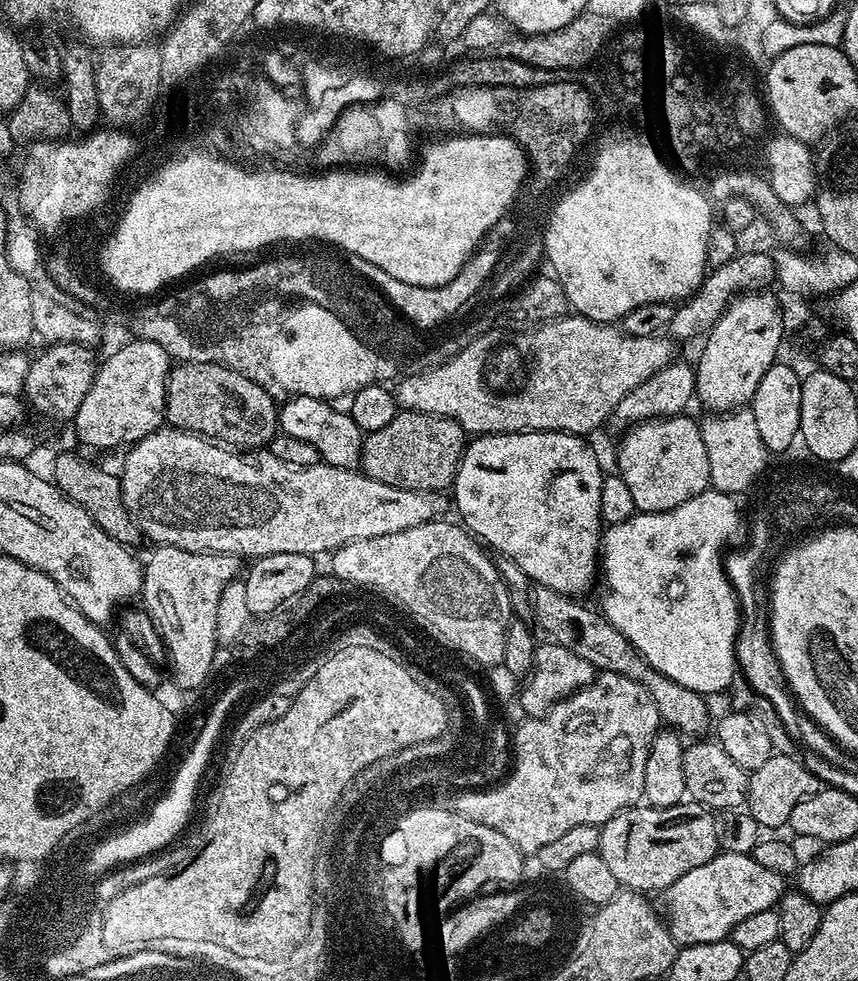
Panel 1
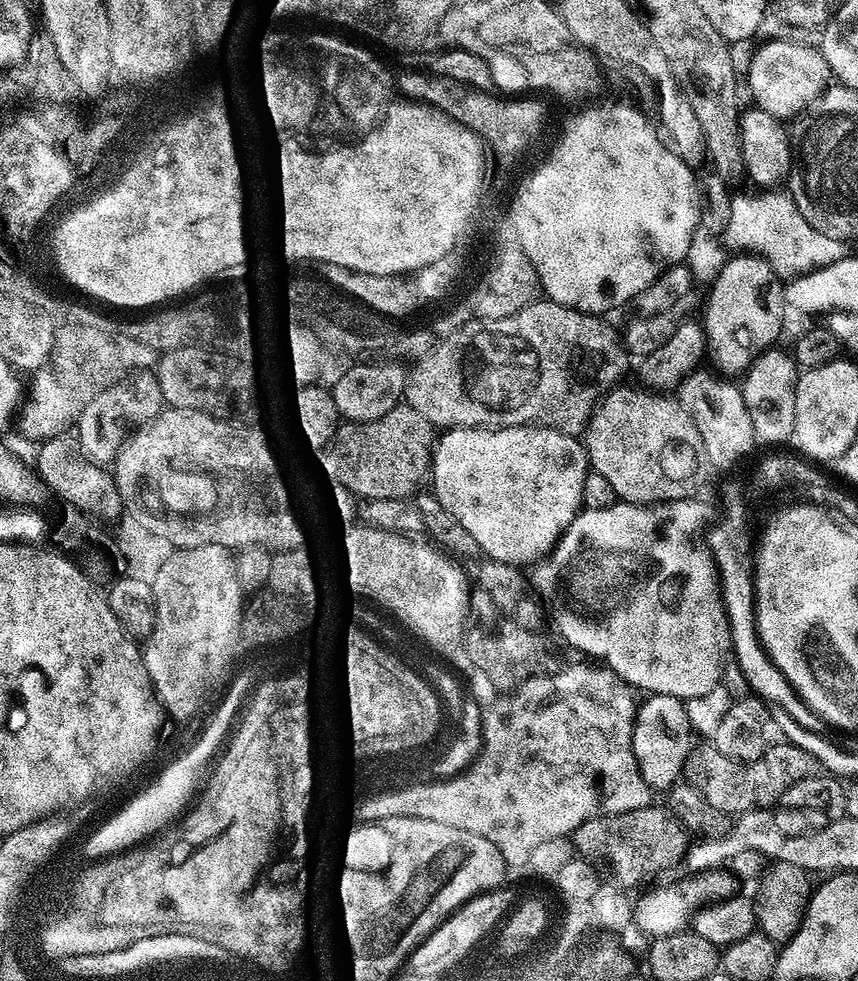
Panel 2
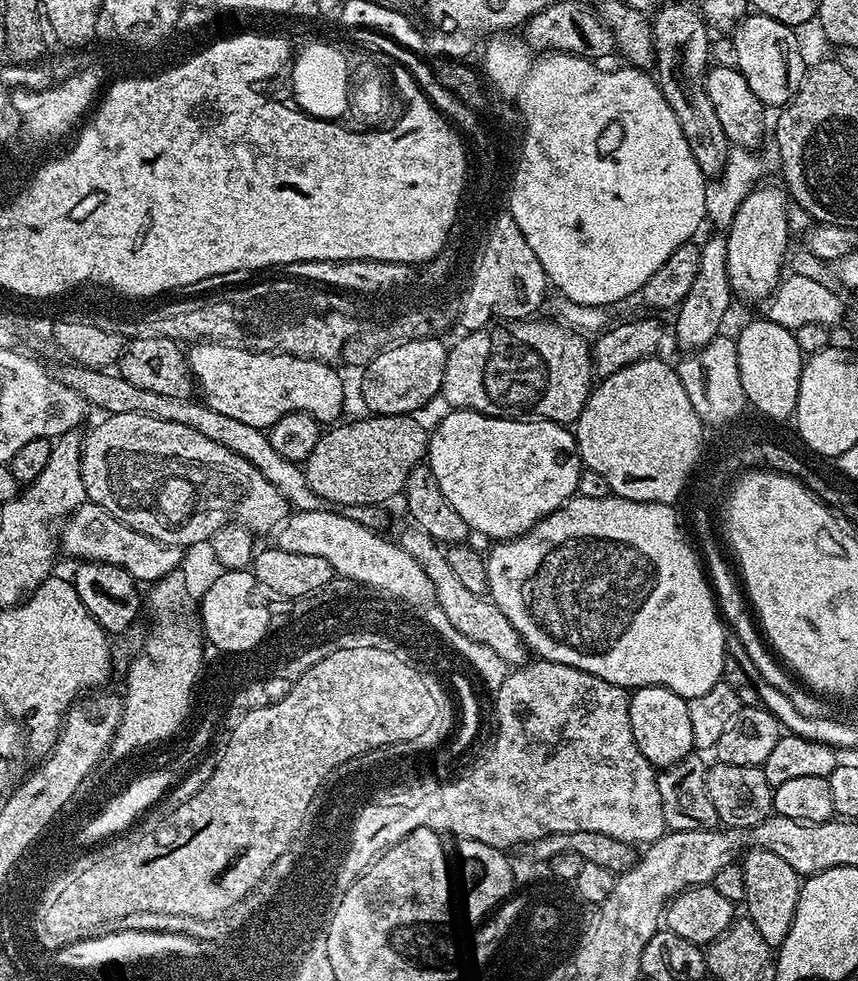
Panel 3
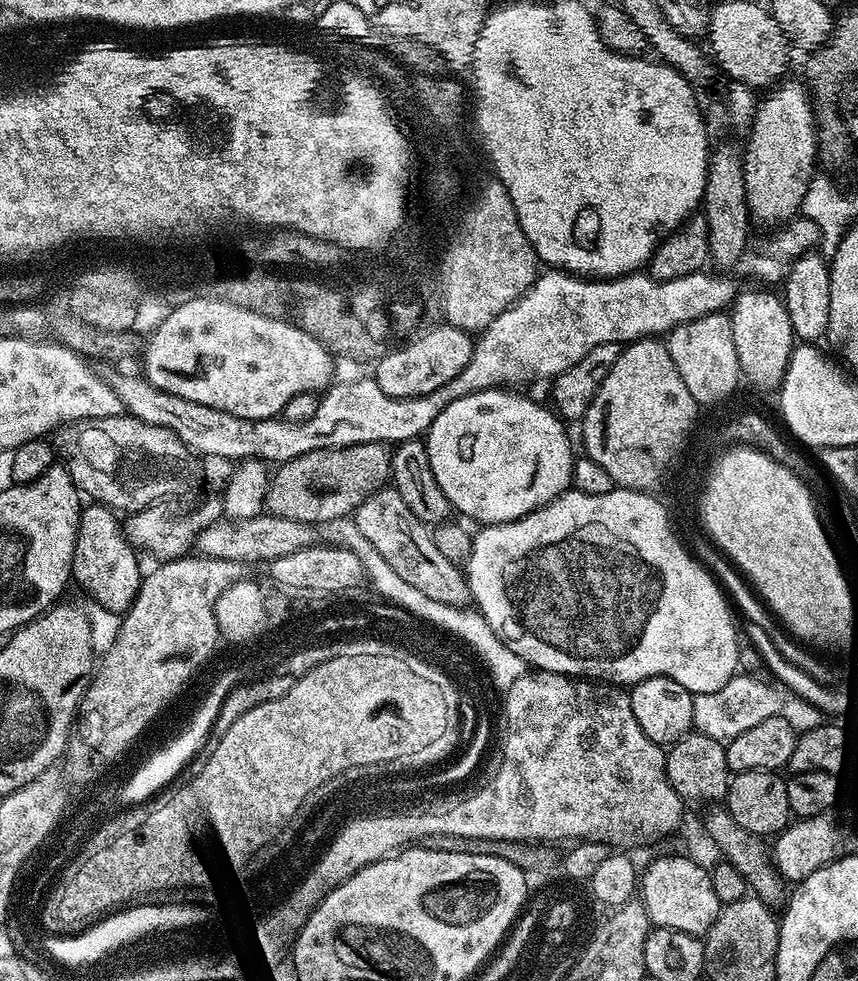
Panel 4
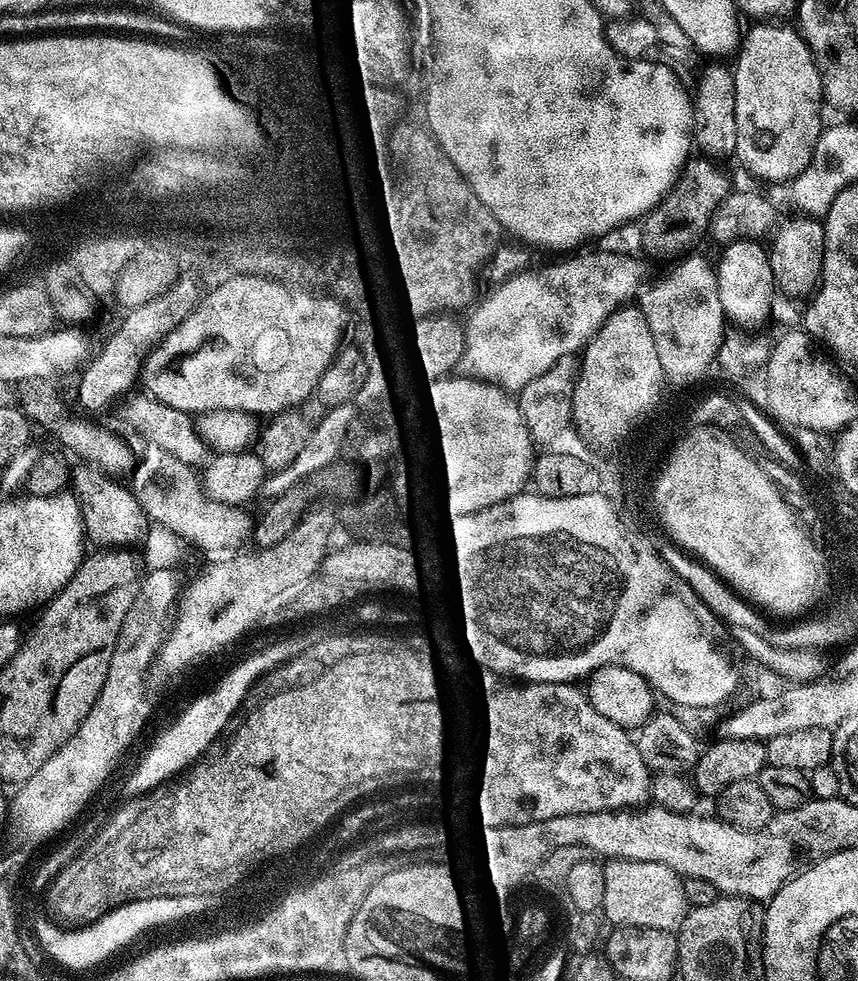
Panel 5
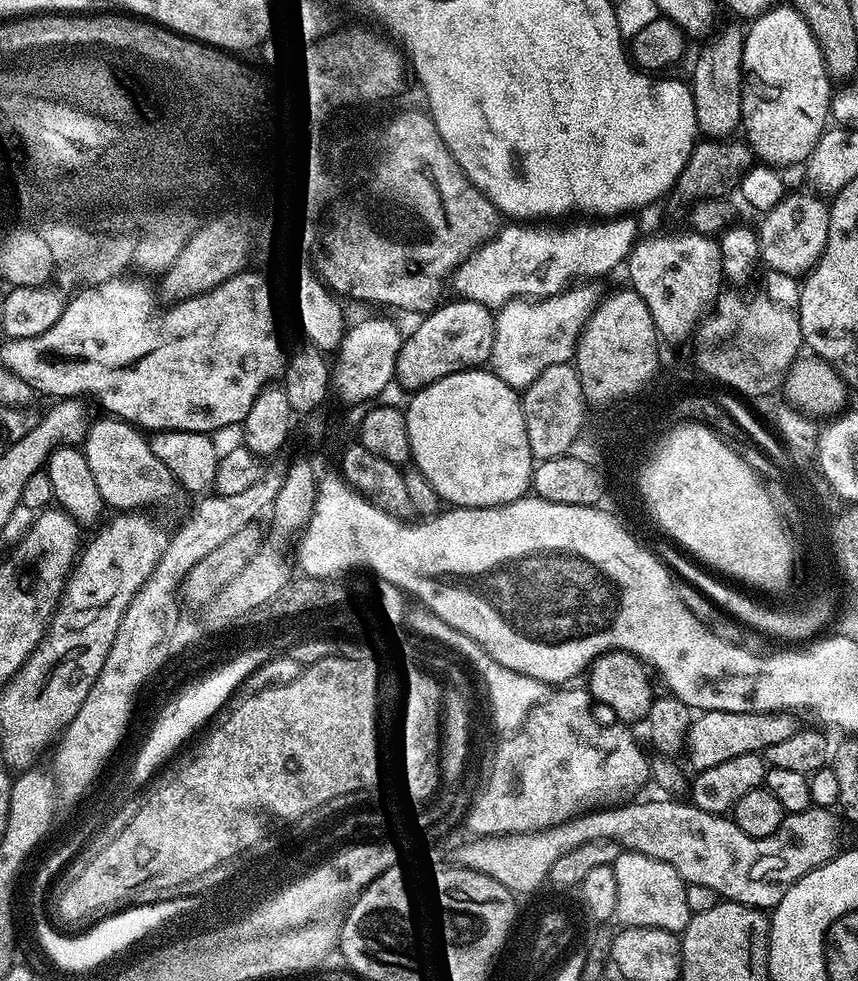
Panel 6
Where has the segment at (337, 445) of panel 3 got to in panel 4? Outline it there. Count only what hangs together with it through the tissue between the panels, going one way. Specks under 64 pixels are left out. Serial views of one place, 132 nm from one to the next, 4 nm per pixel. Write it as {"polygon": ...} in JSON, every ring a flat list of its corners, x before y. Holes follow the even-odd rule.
{"polygon":[[362,443,352,447,323,448,299,455,298,458,279,465,271,477,266,504,275,516,294,518,313,526,321,526,320,524,326,522,334,524,353,515,363,500,387,485,390,477,391,451,385,445]]}

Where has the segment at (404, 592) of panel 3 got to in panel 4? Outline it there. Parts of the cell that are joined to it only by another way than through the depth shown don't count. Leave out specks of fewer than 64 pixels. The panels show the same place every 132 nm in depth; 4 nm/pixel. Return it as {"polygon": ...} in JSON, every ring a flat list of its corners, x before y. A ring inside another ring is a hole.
{"polygon":[[261,514,249,520,221,522,211,524,202,534,198,534,195,551,209,560,229,560,236,565,256,564,267,562,274,558,282,558,282,554,294,554,294,550,308,548,317,543,317,529,311,524,296,521,294,518]]}

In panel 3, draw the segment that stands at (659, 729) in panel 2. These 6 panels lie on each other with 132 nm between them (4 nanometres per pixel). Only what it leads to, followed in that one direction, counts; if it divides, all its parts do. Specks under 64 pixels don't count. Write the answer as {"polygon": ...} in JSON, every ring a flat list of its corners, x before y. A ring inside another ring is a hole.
{"polygon":[[648,684,645,688,635,689,629,695,628,705,634,742,638,742,638,750,642,750,653,768,663,770,674,762,693,755,694,730,691,729,688,701,683,696,674,694,674,690,663,688,661,684]]}

